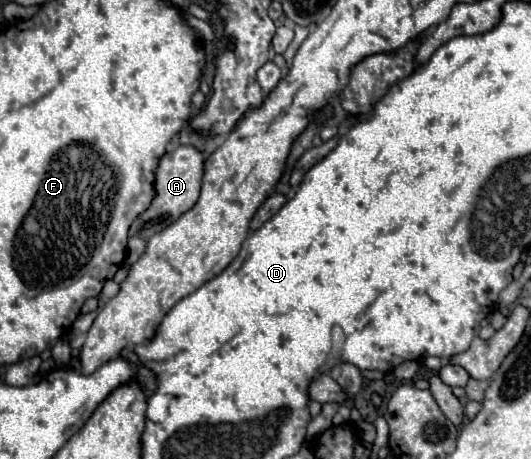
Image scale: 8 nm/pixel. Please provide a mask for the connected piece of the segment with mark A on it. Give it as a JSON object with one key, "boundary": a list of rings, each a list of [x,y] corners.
{"boundary":[[[177,146],[173,152],[165,152],[159,158],[157,170],[155,170],[155,198],[151,200],[151,206],[139,214],[129,228],[129,236],[139,236],[139,238],[151,238],[153,234],[157,234],[159,230],[167,228],[173,220],[177,220],[185,210],[189,210],[197,198],[199,198],[199,190],[201,190],[201,174],[203,174],[203,156],[199,150],[195,150],[193,146]]]}

